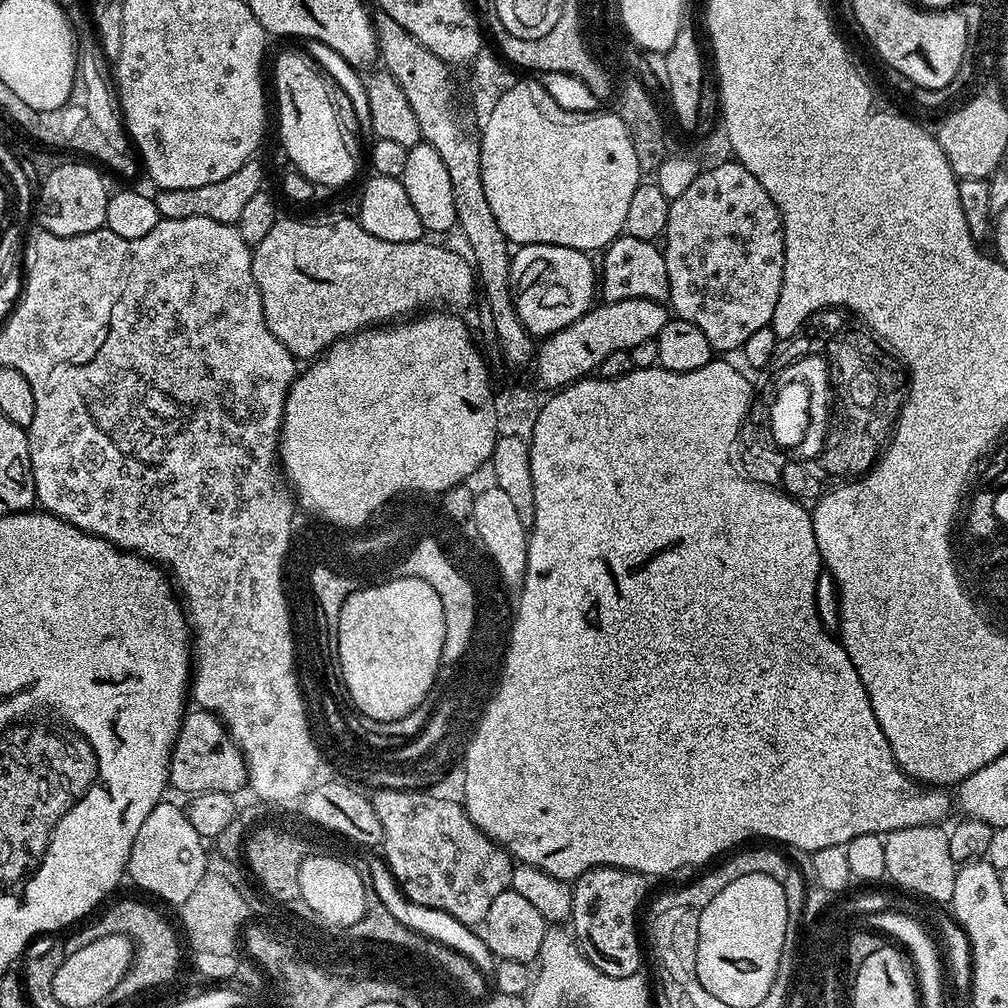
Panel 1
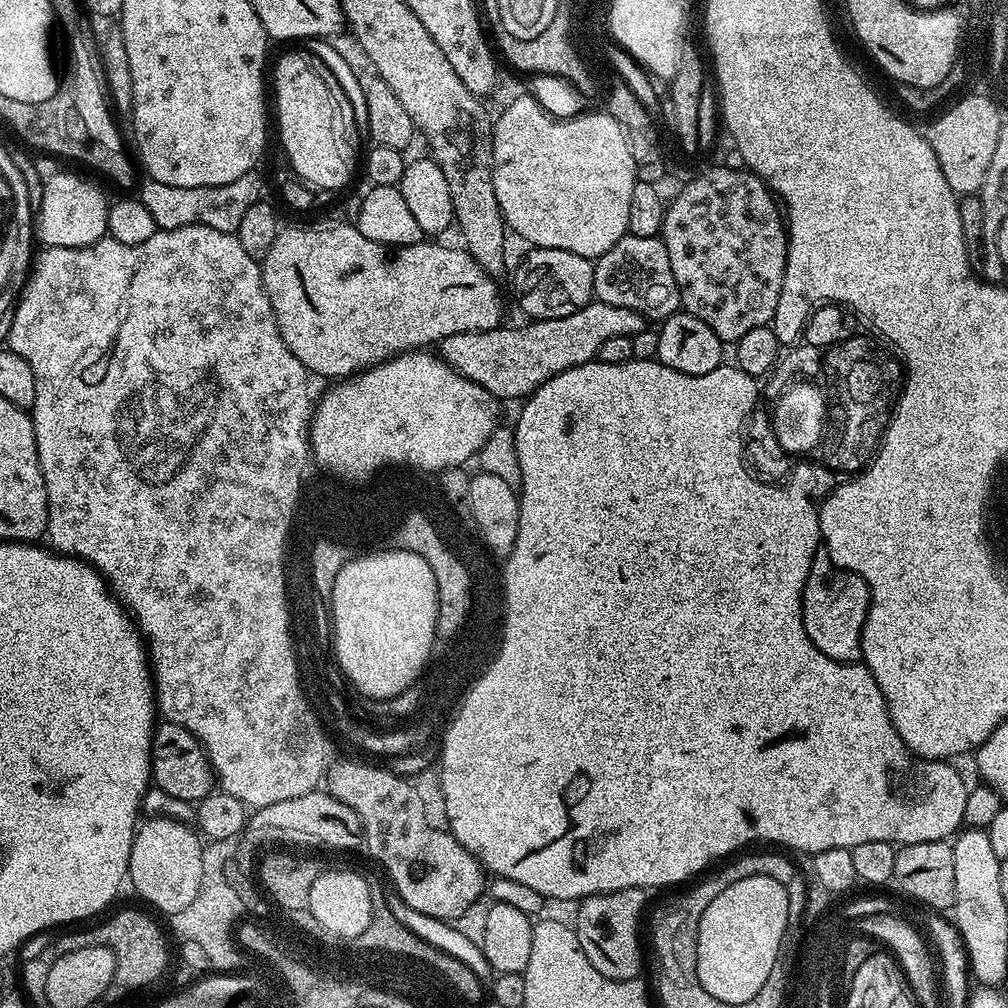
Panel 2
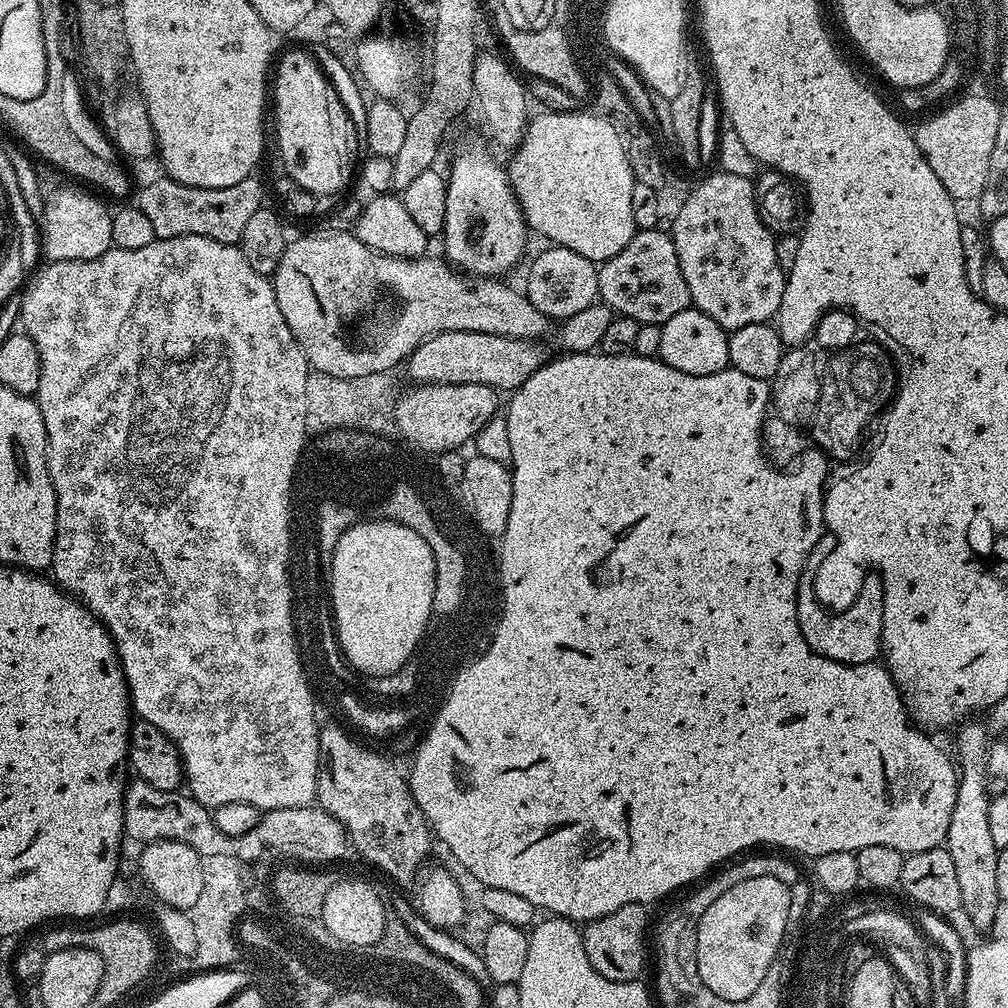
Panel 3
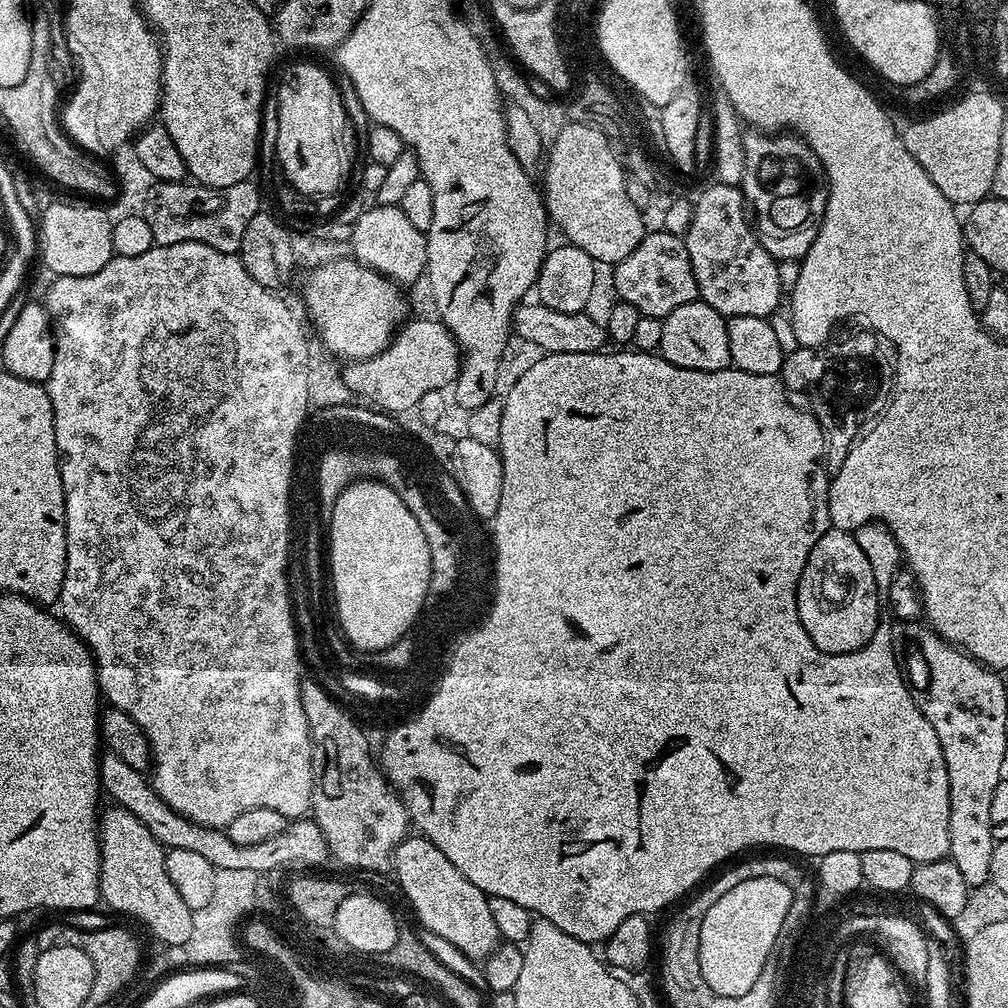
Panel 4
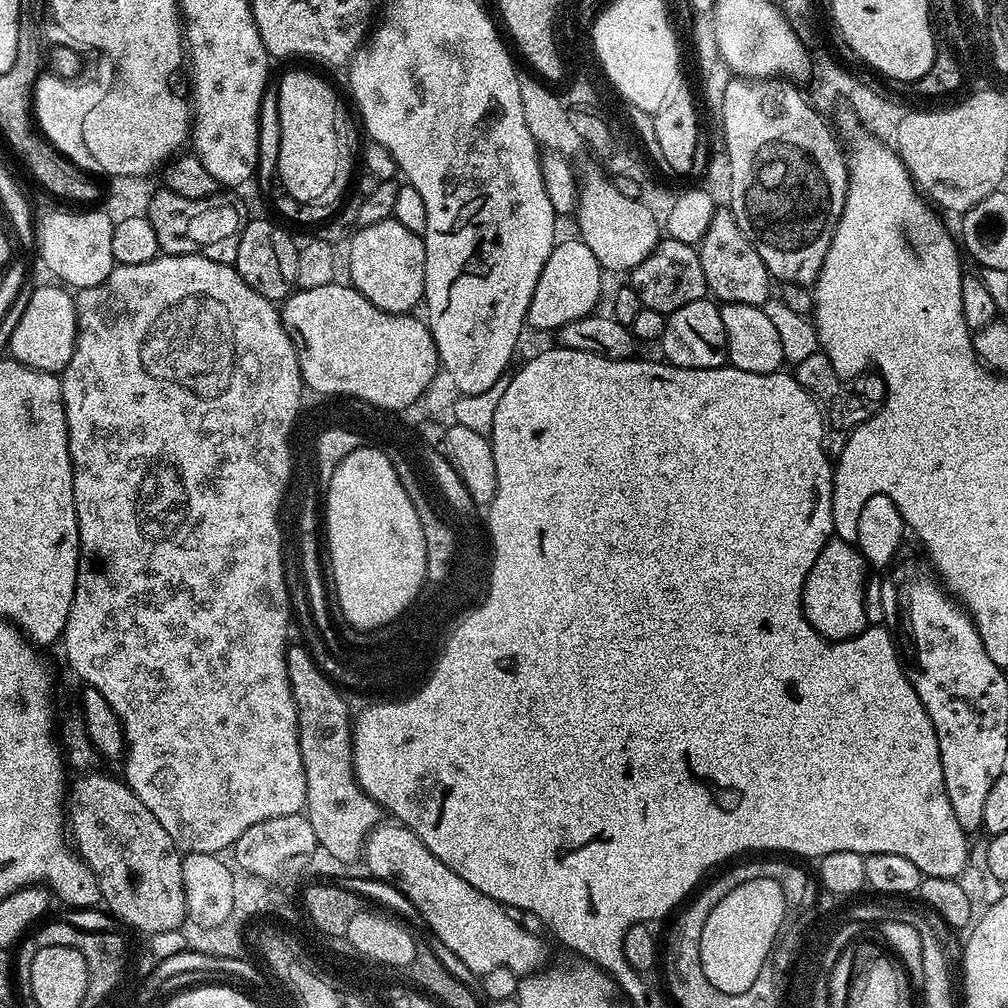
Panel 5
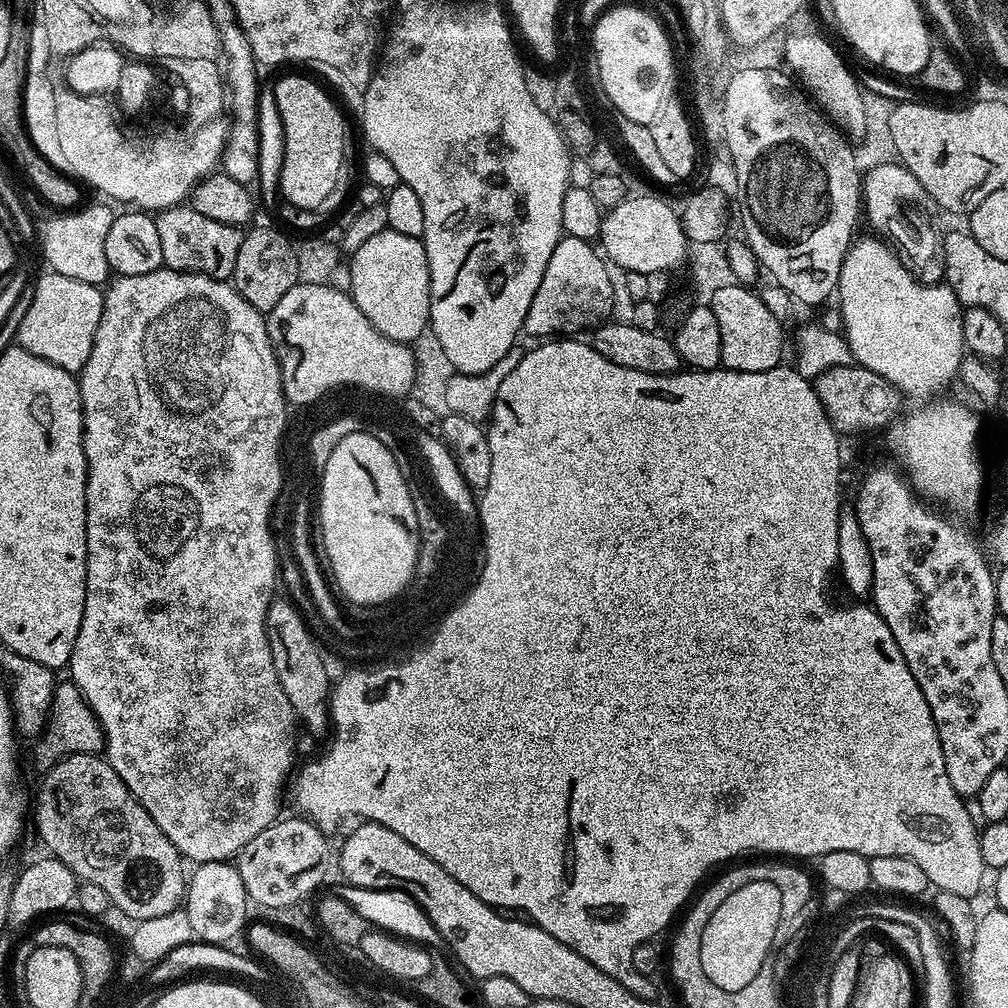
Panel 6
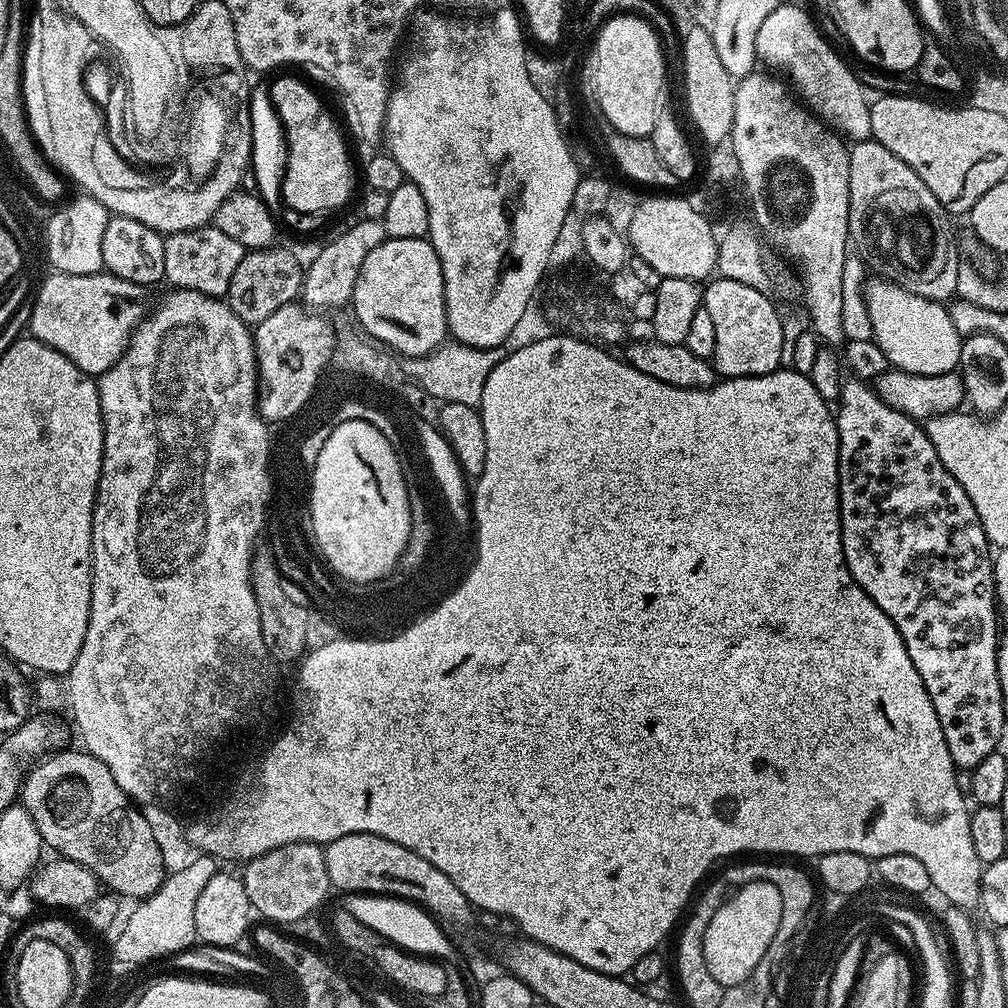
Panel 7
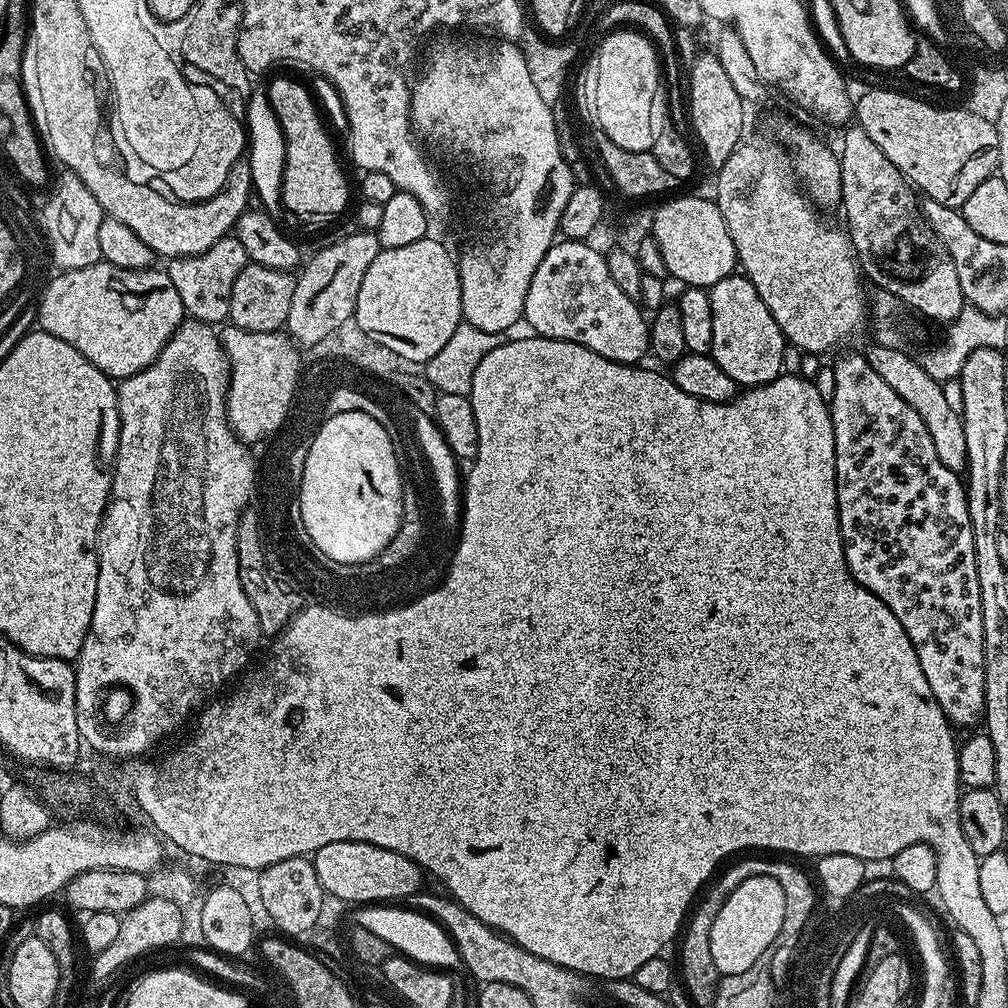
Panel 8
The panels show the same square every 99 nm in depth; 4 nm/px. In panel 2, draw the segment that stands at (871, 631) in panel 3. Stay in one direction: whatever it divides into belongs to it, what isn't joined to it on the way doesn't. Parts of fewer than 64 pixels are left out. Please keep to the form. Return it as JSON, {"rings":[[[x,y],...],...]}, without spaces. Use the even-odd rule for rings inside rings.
{"rings":[[[817,548],[802,594],[802,622],[814,646],[835,661],[855,663],[861,657],[862,626],[866,622],[869,602],[867,582],[857,572],[837,568],[828,557],[827,548]]]}

